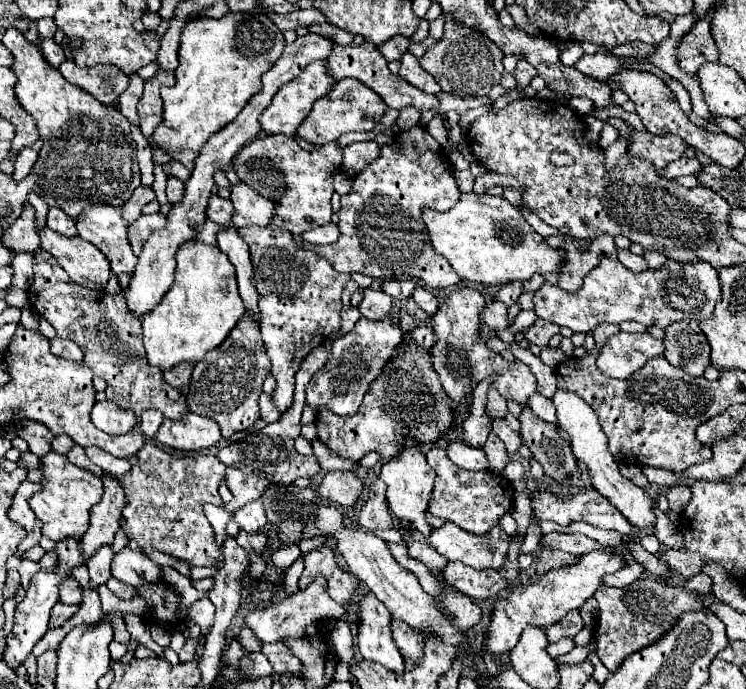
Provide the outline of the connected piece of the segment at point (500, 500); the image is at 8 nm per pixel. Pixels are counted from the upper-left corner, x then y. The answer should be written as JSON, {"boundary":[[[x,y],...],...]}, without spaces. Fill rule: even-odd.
{"boundary":[[[432,446],[428,450],[428,464],[436,470],[434,490],[428,508],[434,516],[458,524],[468,532],[486,534],[492,526],[498,526],[498,518],[512,508],[514,488],[508,482],[508,478],[504,478],[502,474],[494,474],[490,470],[482,470],[482,472],[462,470],[448,458],[446,448],[440,446]]]}

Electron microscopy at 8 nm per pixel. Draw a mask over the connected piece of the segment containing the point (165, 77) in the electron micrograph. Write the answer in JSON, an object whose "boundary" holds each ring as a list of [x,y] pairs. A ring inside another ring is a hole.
{"boundary":[[[156,72],[156,76],[152,76],[144,84],[144,94],[138,102],[140,130],[152,148],[156,148],[156,142],[152,138],[154,128],[162,122],[162,98],[160,98],[162,86],[174,86],[174,72]]]}

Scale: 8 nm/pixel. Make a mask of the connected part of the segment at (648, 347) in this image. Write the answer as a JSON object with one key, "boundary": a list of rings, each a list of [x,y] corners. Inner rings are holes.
{"boundary":[[[618,332],[602,346],[598,354],[598,370],[610,378],[628,378],[662,352],[664,342],[648,332]]]}

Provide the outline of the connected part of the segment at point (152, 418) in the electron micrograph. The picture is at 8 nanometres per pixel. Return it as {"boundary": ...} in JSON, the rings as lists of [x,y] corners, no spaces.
{"boundary":[[[146,410],[140,416],[140,430],[142,430],[142,434],[148,436],[148,438],[152,438],[158,432],[162,420],[164,420],[164,416],[158,410]]]}

